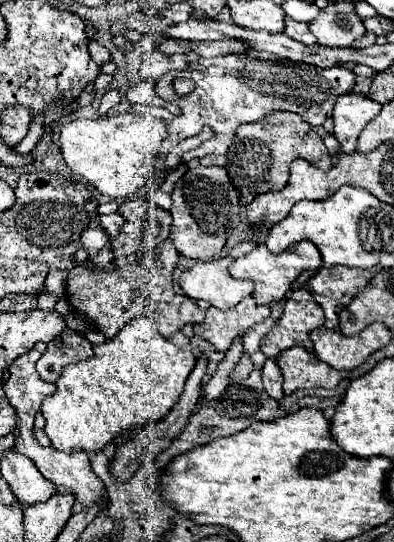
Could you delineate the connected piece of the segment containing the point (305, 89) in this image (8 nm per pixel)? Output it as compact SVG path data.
M248 50L244 54L222 56L222 58L202 58L198 54L188 54L190 64L186 70L188 78L194 80L196 90L188 96L178 96L172 88L174 78L186 74L168 72L156 80L156 92L162 100L174 102L180 106L182 116L168 120L166 126L170 128L170 136L162 144L162 154L170 152L172 146L182 142L184 138L196 136L202 126L210 126L214 130L214 138L204 142L200 148L184 152L182 160L190 162L194 158L204 158L206 154L226 154L236 128L244 122L256 122L266 112L274 110L288 110L300 114L310 126L322 126L324 120L332 114L332 106L338 96L352 92L356 84L356 76L346 66L332 66L332 68L318 68L302 62L292 62L268 52L254 52Z

